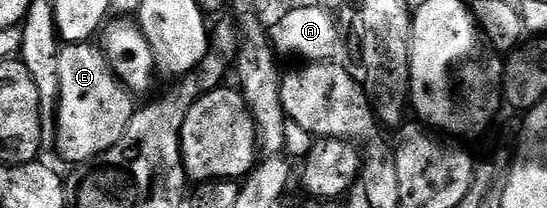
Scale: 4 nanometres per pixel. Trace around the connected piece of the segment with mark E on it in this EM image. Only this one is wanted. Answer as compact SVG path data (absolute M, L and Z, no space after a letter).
M95 42L64 43L58 63L60 103L56 107L56 145L60 155L71 165L96 159L126 133L134 110L133 92L116 77L112 64Z

